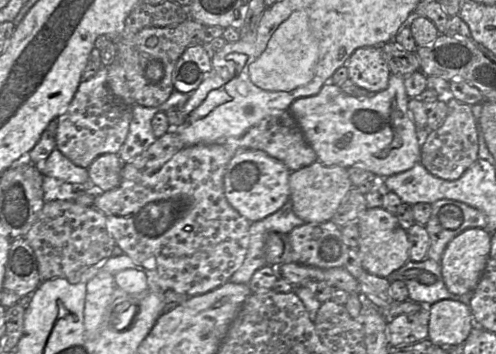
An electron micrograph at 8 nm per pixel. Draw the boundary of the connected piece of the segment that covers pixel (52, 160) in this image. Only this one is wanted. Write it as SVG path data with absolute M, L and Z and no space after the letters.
M56 148L41 164L39 171L43 177L54 178L60 182L72 185L84 185L88 183L87 169L74 165Z

